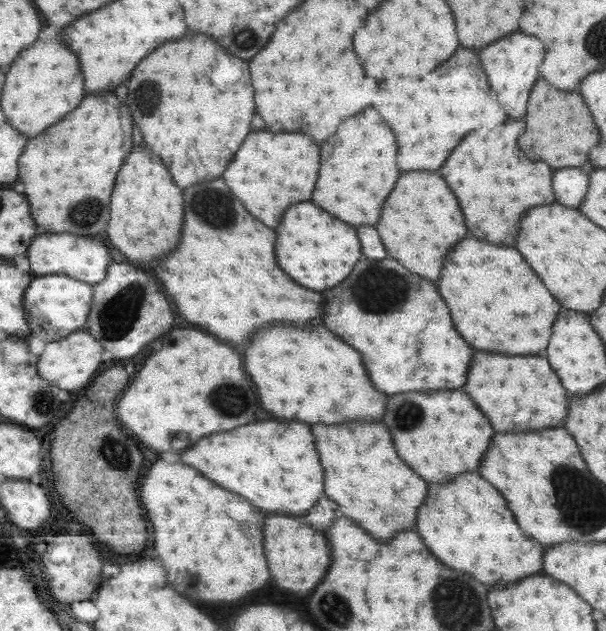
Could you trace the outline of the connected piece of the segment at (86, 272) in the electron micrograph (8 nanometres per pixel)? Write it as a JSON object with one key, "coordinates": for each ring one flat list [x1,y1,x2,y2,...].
{"coordinates":[[38,233,34,237,26,255,34,275,67,275,71,278,82,280,84,283,93,284,104,281,107,277,110,255,108,247,96,243,86,237,76,237,70,233]]}

